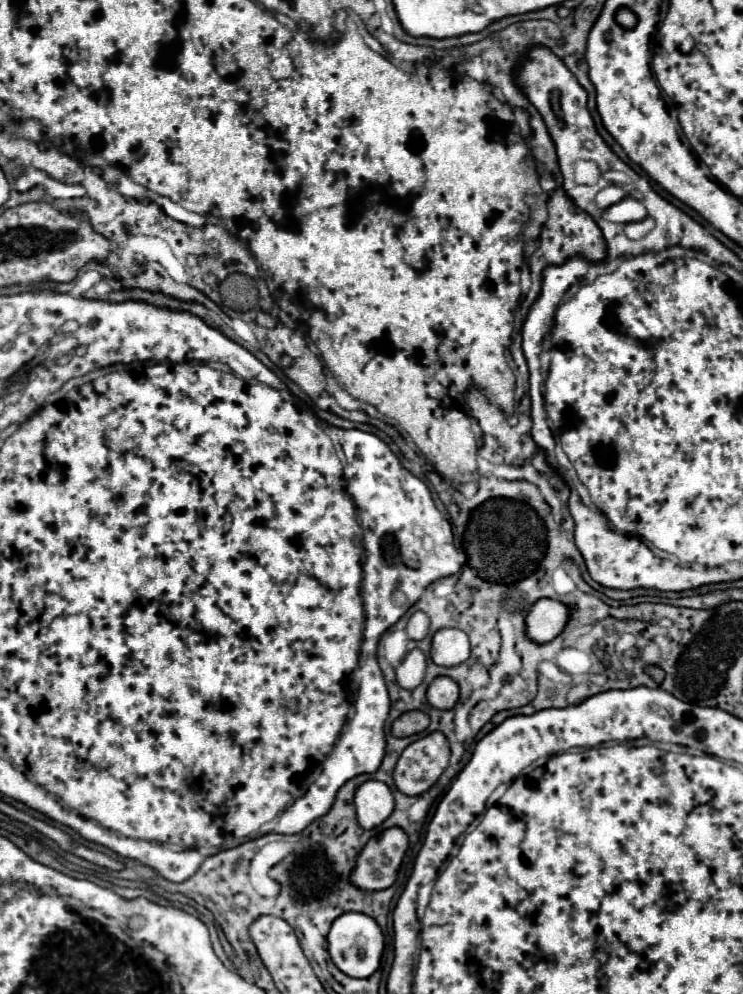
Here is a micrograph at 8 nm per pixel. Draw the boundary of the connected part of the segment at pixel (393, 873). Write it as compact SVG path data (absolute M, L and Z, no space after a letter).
M391 827L387 831L383 831L377 839L371 839L359 853L357 861L355 861L355 867L351 869L351 875L349 875L349 881L351 885L355 885L357 889L361 891L381 891L381 889L387 889L395 883L395 877L397 877L397 869L405 857L405 851L409 847L409 839L405 835L403 829L399 827Z

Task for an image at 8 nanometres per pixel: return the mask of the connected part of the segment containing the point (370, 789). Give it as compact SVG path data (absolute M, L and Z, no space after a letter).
M367 781L355 793L355 809L357 821L363 829L379 827L395 807L395 799L391 789L381 781Z

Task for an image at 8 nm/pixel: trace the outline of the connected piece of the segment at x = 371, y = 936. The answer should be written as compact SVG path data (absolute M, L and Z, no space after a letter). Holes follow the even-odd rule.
M343 913L341 917L337 917L331 925L331 931L329 931L329 955L333 959L333 963L337 965L337 969L341 969L345 975L349 977L371 977L377 969L379 969L379 961L381 961L381 953L383 953L383 933L377 925L375 919L371 919L369 915L365 913ZM357 935L363 935L367 939L367 947L363 953L359 953L355 947L353 947L353 939Z

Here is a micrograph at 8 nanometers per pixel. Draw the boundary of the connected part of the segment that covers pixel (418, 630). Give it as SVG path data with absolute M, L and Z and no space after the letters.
M415 611L407 623L407 637L413 641L421 641L429 633L429 617L423 611Z

